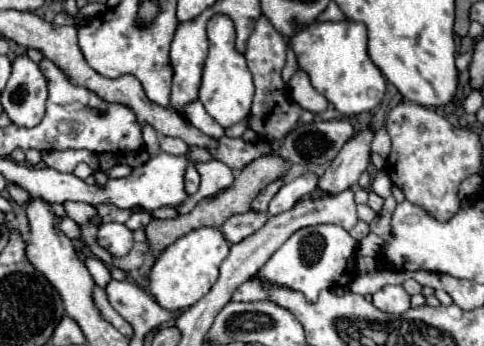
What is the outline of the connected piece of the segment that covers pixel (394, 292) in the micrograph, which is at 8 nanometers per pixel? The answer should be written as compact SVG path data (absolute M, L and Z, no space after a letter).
M386 285L374 293L374 305L384 313L404 313L410 309L410 295L402 285Z

